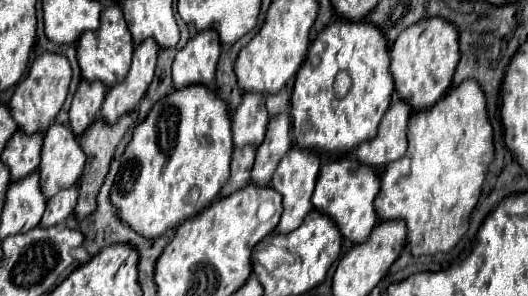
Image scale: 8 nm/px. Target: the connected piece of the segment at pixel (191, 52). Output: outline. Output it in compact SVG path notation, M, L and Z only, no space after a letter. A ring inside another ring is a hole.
M215 30L195 34L173 60L173 86L185 88L189 84L211 84L215 80L219 54L221 42Z

